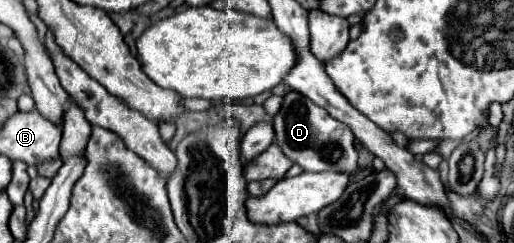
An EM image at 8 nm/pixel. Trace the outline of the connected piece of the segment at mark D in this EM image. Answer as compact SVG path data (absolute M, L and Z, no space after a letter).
M289 91L283 97L283 105L279 113L273 119L275 127L275 143L281 147L281 151L297 165L303 167L303 171L341 171L351 173L359 169L357 163L357 151L353 147L353 133L343 125L341 121L335 121L323 107L315 105L313 101L307 101L301 93Z

